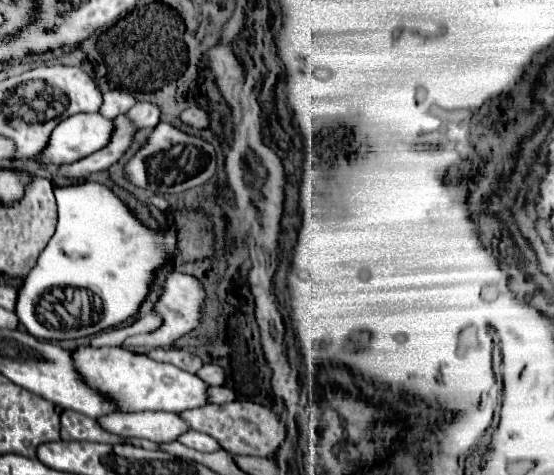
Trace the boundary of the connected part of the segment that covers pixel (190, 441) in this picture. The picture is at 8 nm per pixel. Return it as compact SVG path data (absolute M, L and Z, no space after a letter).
M189 430L189 432L181 434L179 442L189 446L189 448L195 448L199 452L217 452L217 450L221 450L221 446L219 446L219 442L215 442L215 438L211 438L207 434L201 434L201 432L195 432L195 430Z

